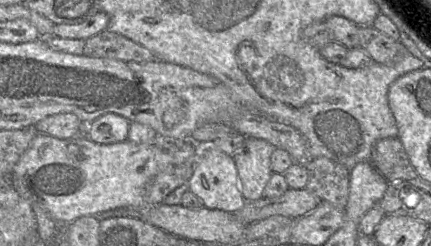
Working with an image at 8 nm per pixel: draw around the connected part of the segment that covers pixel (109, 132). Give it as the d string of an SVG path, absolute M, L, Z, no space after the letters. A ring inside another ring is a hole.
M108 113L89 124L88 138L98 144L112 144L128 139L130 121L123 116Z

